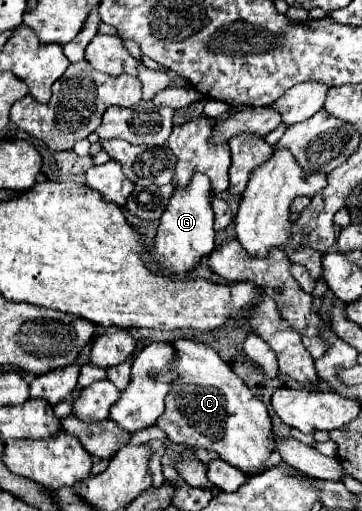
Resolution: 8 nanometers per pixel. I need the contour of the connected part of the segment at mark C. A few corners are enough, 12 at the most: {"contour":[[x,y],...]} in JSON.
{"contour":[[175,340],[157,426],[261,474],[271,416],[211,346]]}

